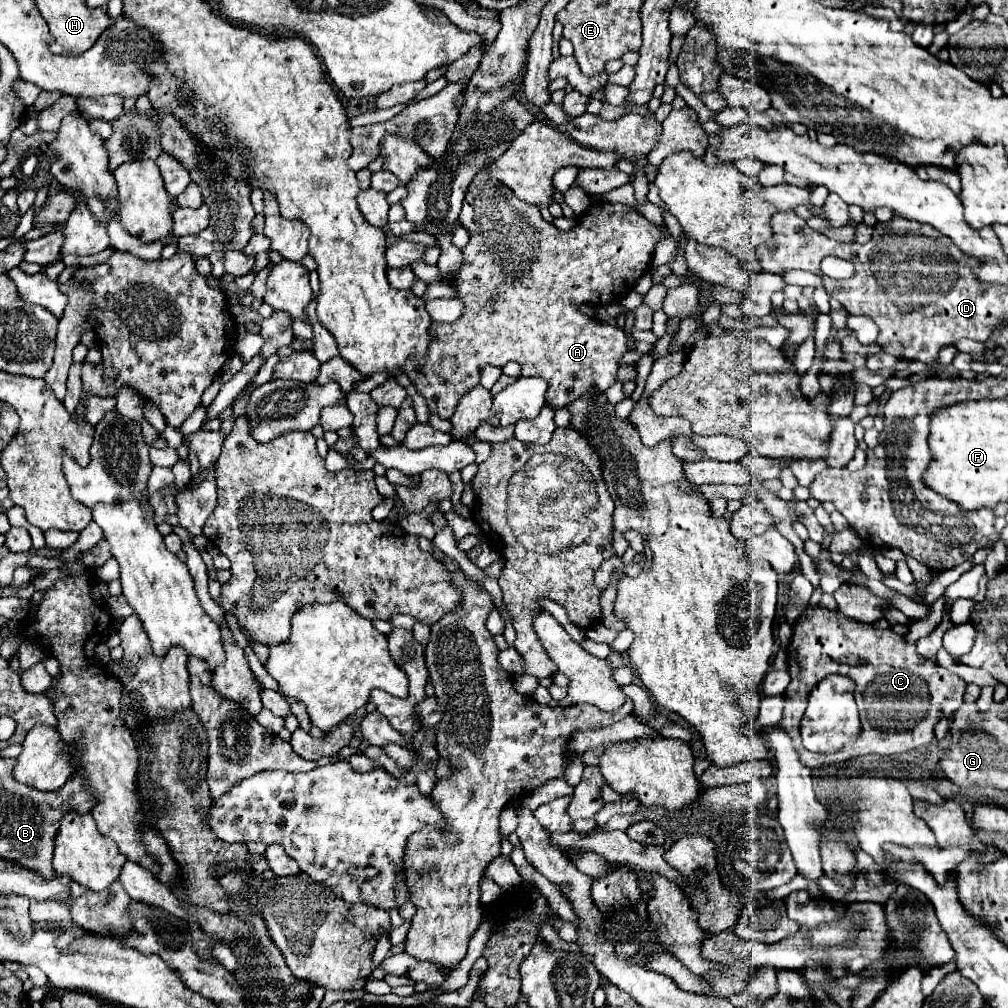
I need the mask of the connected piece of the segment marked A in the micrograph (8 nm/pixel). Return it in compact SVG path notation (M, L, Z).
M488 159L488 163L474 175L460 213L460 223L470 231L470 243L464 249L466 265L454 279L458 297L464 301L464 315L456 323L432 321L426 355L404 363L404 373L418 395L426 399L428 411L440 419L452 417L458 399L480 381L482 365L502 367L508 361L518 361L524 377L540 377L548 383L546 403L556 409L568 407L592 387L606 391L614 385L620 359L628 351L626 333L614 331L614 327L604 323L590 323L590 317L582 315L576 305L588 303L602 307L606 303L620 303L636 287L636 281L648 273L658 241L670 235L666 225L658 227L636 209L608 201L594 203L582 213L574 229L562 233L542 219L538 207L524 203L514 191L488 175L488 167L494 161L496 159Z

